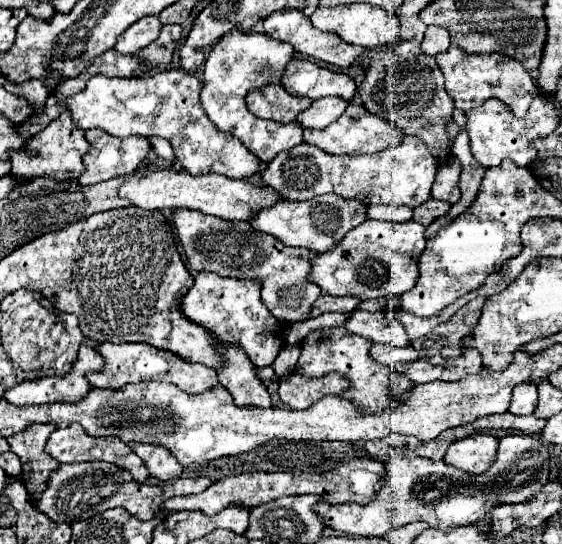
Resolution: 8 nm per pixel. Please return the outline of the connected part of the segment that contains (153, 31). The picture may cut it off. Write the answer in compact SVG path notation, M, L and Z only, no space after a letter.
M144 16L144 18L140 18L140 22L134 22L128 30L124 30L124 34L118 38L114 48L120 54L134 56L158 38L160 28L162 28L162 24L160 24L158 16Z

